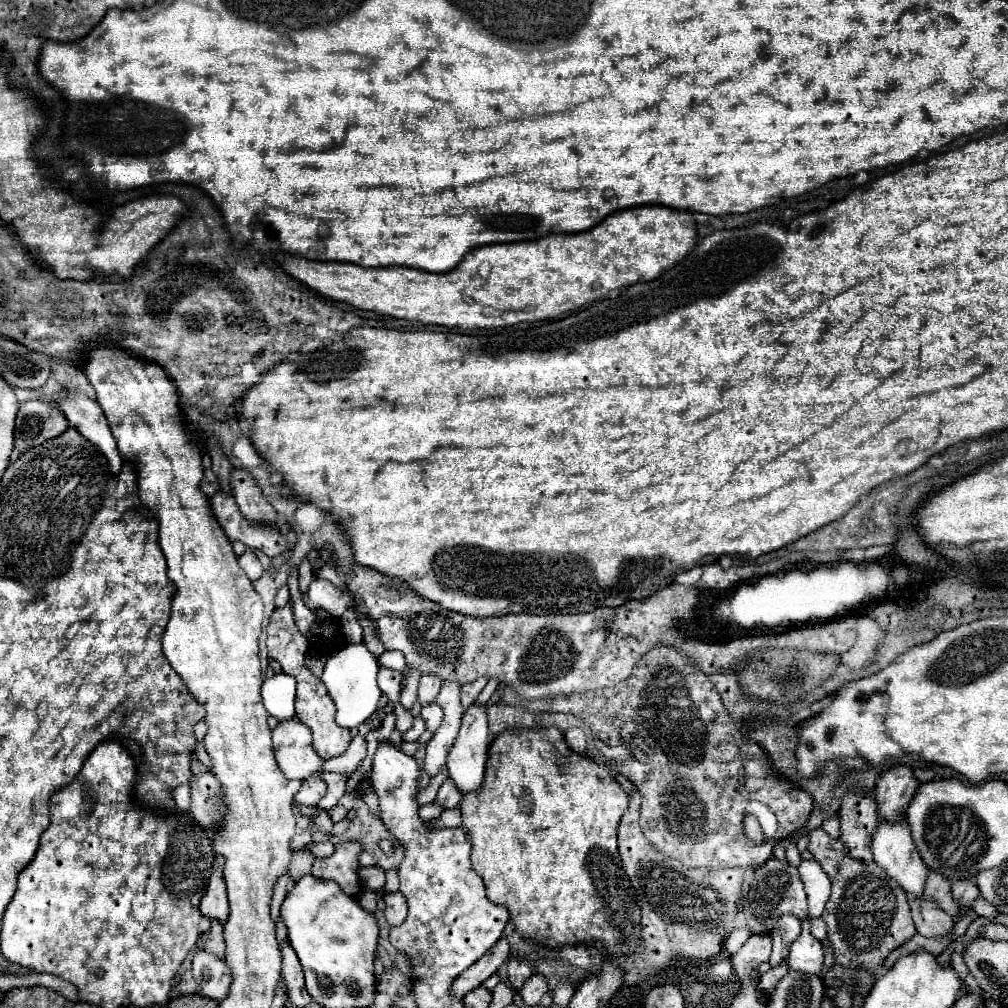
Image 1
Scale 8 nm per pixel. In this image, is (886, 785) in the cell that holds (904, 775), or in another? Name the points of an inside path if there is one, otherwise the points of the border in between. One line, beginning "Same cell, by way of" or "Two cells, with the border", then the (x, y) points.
Same cell, by way of (898, 784)

